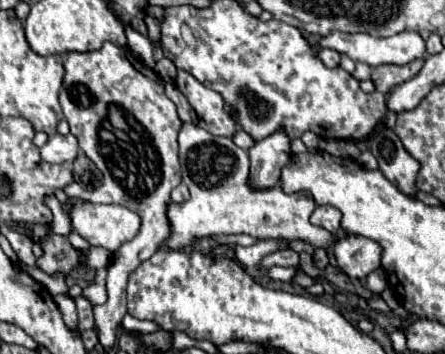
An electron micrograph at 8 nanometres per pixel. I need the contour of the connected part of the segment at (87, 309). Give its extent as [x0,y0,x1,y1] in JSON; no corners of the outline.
[75,295,93,331]

